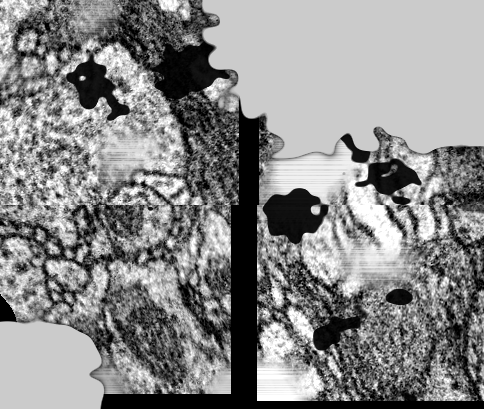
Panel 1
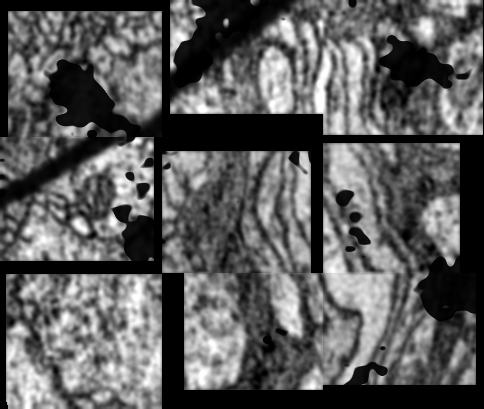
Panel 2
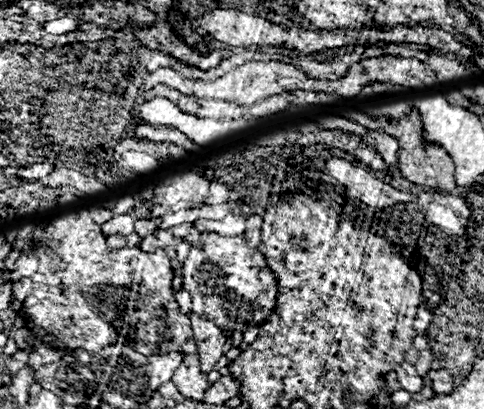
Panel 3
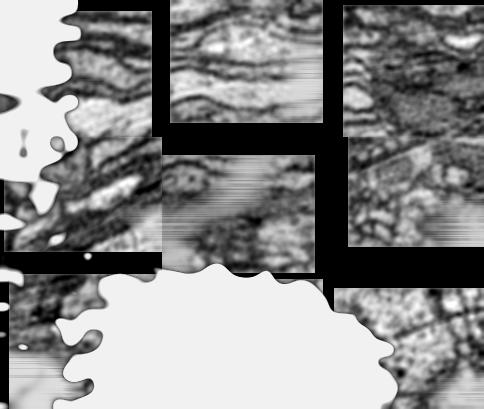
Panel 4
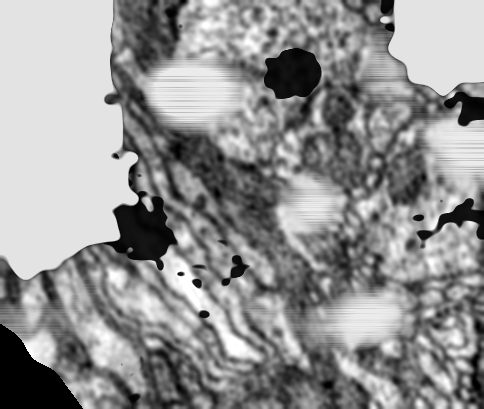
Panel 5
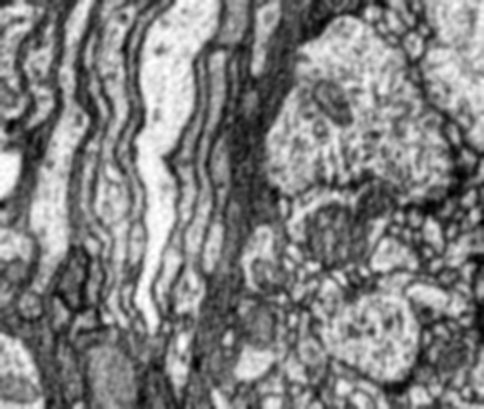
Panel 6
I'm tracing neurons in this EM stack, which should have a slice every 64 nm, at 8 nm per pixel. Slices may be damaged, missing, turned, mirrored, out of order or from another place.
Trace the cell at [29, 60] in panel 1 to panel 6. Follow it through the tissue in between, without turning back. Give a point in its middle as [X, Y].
[414, 41]

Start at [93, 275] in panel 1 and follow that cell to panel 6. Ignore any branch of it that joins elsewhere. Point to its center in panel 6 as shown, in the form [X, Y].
[429, 300]

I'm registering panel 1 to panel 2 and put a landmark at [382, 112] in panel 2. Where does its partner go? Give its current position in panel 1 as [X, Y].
[438, 199]

